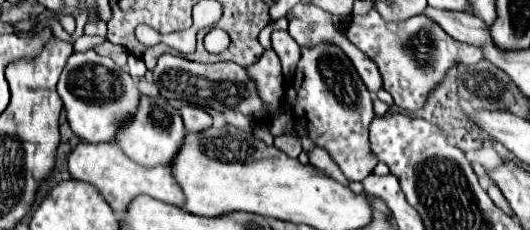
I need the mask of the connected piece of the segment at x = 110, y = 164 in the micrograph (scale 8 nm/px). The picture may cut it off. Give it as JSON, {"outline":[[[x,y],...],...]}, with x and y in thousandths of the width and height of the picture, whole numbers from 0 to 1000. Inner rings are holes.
{"outline":[[[151,617],[128,678],[128,748],[143,783],[177,800],[219,922],[238,913],[245,870],[257,861],[260,843],[279,843],[294,870],[306,870],[328,896],[343,896],[347,878],[343,826],[336,800],[328,800],[328,774],[313,722],[287,722],[287,730],[264,722],[253,696],[238,687],[238,670],[230,670],[230,652],[211,617],[189,617],[189,626]]]}

